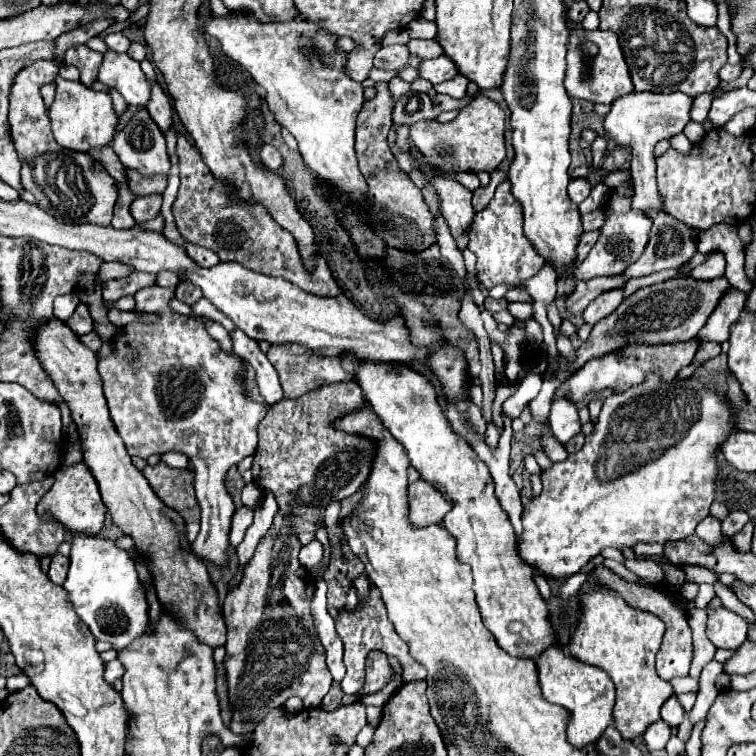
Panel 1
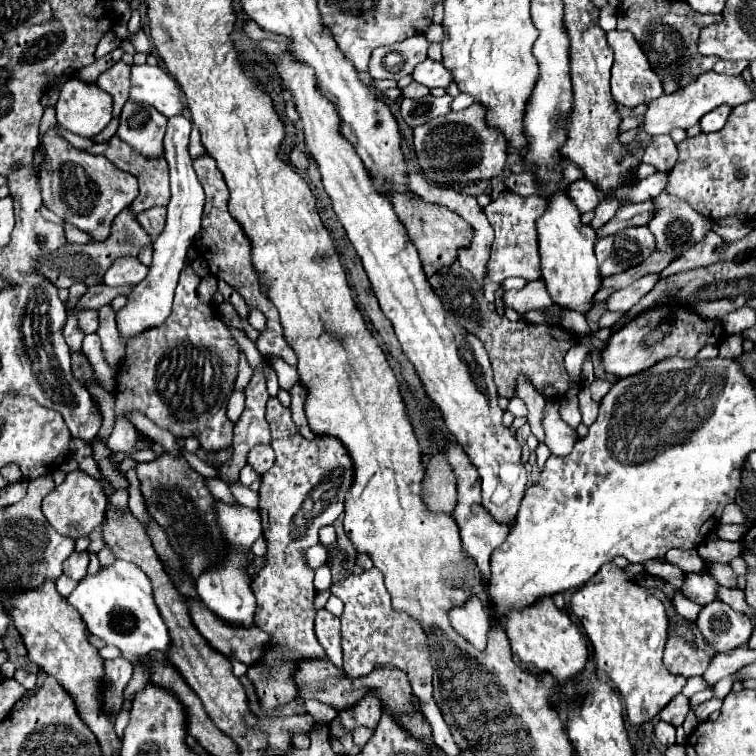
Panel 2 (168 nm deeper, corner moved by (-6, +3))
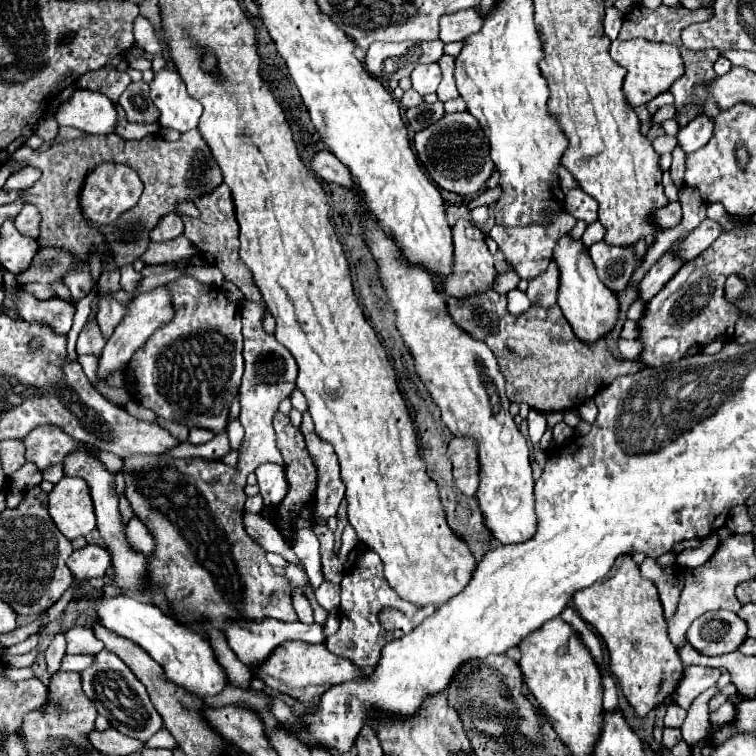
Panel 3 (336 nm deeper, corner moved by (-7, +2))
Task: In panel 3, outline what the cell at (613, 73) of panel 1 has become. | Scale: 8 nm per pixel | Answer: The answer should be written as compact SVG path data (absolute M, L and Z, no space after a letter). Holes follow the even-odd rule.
M634 38L634 40L614 40L610 46L610 56L628 70L626 80L624 80L624 94L630 106L642 106L648 104L652 98L658 94L670 90L672 82L684 74L684 62L680 56L680 50L672 44L658 44L658 42L648 42L644 38Z

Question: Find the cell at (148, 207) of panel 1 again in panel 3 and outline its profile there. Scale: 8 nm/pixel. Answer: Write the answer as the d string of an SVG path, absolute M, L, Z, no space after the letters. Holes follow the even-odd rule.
M166 214L160 224L150 232L150 240L152 242L168 242L178 238L184 232L184 222L180 216L176 214Z

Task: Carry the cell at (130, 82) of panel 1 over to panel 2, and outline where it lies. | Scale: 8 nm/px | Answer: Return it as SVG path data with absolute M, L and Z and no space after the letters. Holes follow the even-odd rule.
M131 65L131 89L129 101L147 103L161 111L165 117L183 113L183 93L177 87L177 81L163 71L161 67L151 65Z

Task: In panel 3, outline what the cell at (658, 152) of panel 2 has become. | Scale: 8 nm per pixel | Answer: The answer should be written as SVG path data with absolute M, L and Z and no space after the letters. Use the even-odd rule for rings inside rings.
M662 134L652 144L654 144L654 150L658 154L664 154L664 152L672 152L676 148L676 138L674 136L668 136L668 134Z

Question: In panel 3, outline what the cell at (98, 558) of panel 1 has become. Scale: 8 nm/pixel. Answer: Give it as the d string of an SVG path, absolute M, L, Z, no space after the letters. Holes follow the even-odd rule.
M124 592L114 598L100 596L92 604L94 604L92 608L94 608L94 614L98 616L98 620L108 630L142 646L164 668L164 674L170 682L182 686L190 694L196 694L200 700L204 700L206 696L216 696L216 694L220 694L220 690L224 690L228 676L226 676L224 666L220 666L220 662L216 660L210 640L202 638L200 634L192 632L190 628L180 626L170 616L166 616L160 608L140 604Z

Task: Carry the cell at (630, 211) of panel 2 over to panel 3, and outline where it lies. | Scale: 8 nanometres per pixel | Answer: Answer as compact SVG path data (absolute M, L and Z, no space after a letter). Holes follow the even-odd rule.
M670 202L668 206L664 206L662 210L658 210L656 214L656 226L660 228L674 228L676 224L680 224L682 220L682 208L680 208L680 202Z

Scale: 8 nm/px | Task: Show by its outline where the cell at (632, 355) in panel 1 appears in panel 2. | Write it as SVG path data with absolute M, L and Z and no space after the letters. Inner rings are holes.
M663 307L653 309L649 313L641 313L639 317L627 321L601 349L601 361L605 373L611 373L615 377L629 377L637 375L649 367L653 367L663 357L681 357L681 359L695 359L701 347L707 343L715 345L723 339L723 327L721 323L715 323L715 327L703 319L699 319L695 313L689 313L681 307ZM657 323L659 323L659 335L657 335Z

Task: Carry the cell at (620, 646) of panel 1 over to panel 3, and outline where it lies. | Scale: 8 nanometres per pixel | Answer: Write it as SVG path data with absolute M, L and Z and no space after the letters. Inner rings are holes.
M622 554L616 558L616 566L612 566L608 578L600 578L600 582L594 582L588 590L576 592L574 604L578 614L604 638L610 652L610 670L636 714L646 716L658 704L664 704L676 688L684 666L668 638L656 586L644 580L632 556Z

